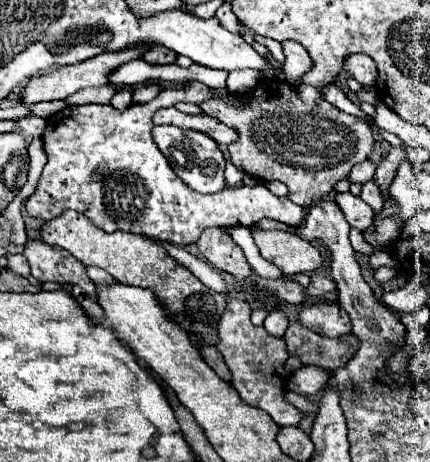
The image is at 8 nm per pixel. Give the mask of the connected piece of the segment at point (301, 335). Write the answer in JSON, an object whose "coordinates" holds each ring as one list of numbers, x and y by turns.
{"coordinates":[[291,323,285,333,285,345,289,357,299,357,301,363,319,365,335,371,357,351,355,335,347,339,327,339,299,323]]}

